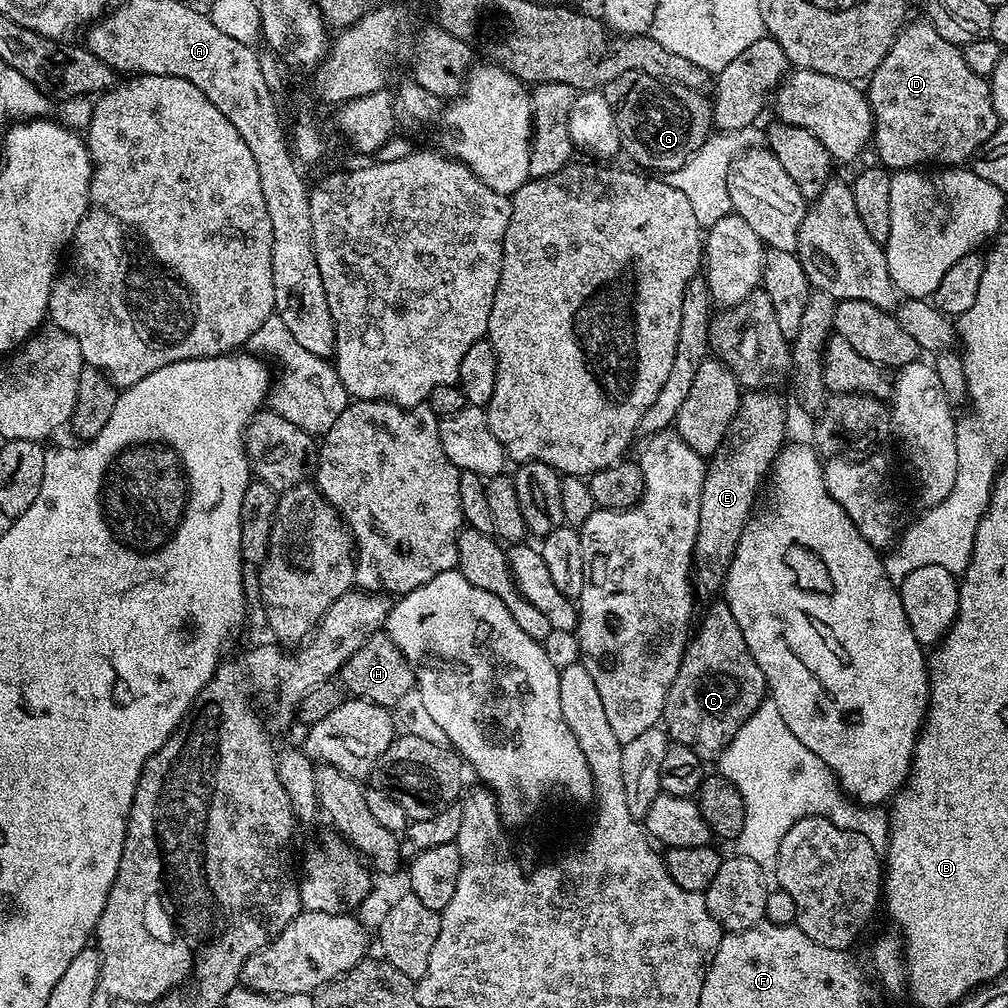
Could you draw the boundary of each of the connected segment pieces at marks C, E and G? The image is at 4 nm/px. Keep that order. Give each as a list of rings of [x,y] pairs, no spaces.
[[[723,602],[712,604],[704,612],[704,621],[695,629],[689,639],[684,657],[680,663],[678,674],[670,686],[670,694],[666,694],[666,706],[662,717],[662,727],[675,743],[690,746],[694,754],[702,758],[719,757],[724,748],[738,734],[740,727],[758,710],[758,706],[766,698],[764,675],[754,662],[754,654],[750,654],[750,646],[746,646],[746,638],[742,638],[742,630],[734,614],[730,614],[730,606]]]
[[[748,390],[741,395],[740,410],[732,421],[726,442],[721,444],[707,461],[700,495],[698,538],[694,557],[694,588],[697,593],[719,593],[723,589],[724,575],[734,558],[738,538],[748,525],[748,517],[752,515],[757,503],[756,487],[763,476],[765,479],[769,475],[772,461],[776,459],[778,449],[785,443],[786,404],[768,391]]]
[[[640,78],[626,100],[628,102],[624,102],[624,106],[618,104],[612,111],[620,116],[614,118],[616,133],[620,135],[623,155],[641,164],[636,165],[641,169],[656,174],[678,170],[702,147],[713,131],[711,103],[701,93],[689,88],[668,84],[668,90],[664,90],[663,80]]]

